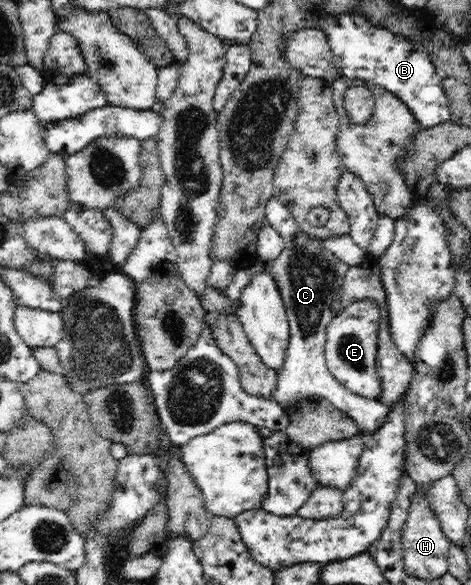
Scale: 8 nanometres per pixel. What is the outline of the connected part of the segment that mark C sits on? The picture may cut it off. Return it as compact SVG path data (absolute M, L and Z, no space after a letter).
M301 230L298 236L286 243L279 256L270 262L276 284L283 293L285 312L289 319L288 357L278 372L277 388L269 394L271 399L290 410L305 397L318 397L343 411L347 418L356 421L361 434L373 434L381 426L392 404L359 396L346 389L329 371L325 358L328 324L333 320L333 296L344 283L349 264L341 262L334 254L322 248L323 239L314 239Z

